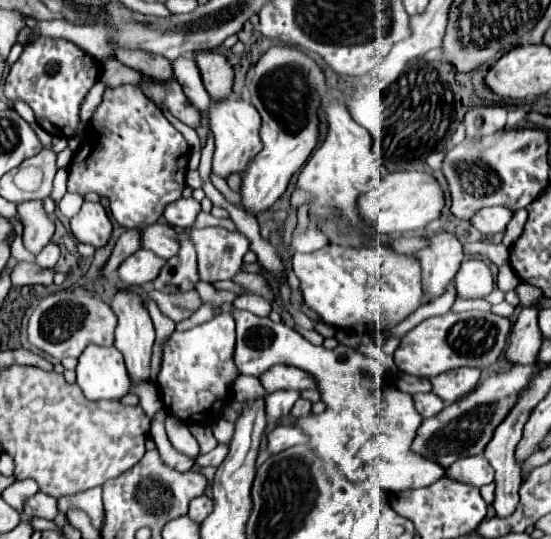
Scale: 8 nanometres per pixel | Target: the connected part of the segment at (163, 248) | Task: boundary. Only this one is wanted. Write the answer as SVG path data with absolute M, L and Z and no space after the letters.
M153 223L141 227L141 247L153 251L155 255L169 259L179 251L179 235L167 223Z

